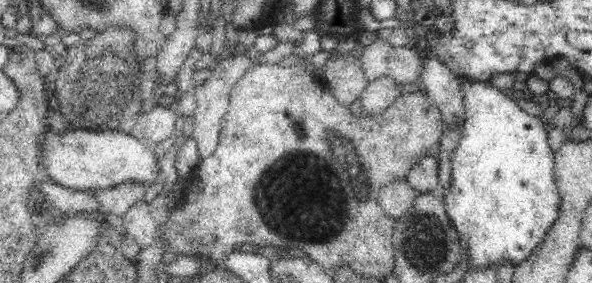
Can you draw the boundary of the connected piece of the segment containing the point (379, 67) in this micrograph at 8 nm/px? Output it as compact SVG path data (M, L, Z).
M379 36L374 44L363 49L360 62L369 84L386 76L398 86L417 80L423 67L422 60L421 52L411 50L411 45L396 49Z

